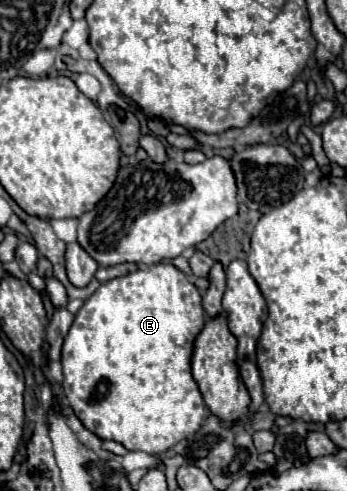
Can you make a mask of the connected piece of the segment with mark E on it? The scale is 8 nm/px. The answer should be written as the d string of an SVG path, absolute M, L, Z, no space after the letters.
M157 263L103 283L75 315L61 349L63 393L73 413L97 437L149 455L165 453L193 435L207 413L201 391L191 375L193 341L203 323L201 293L171 263Z

